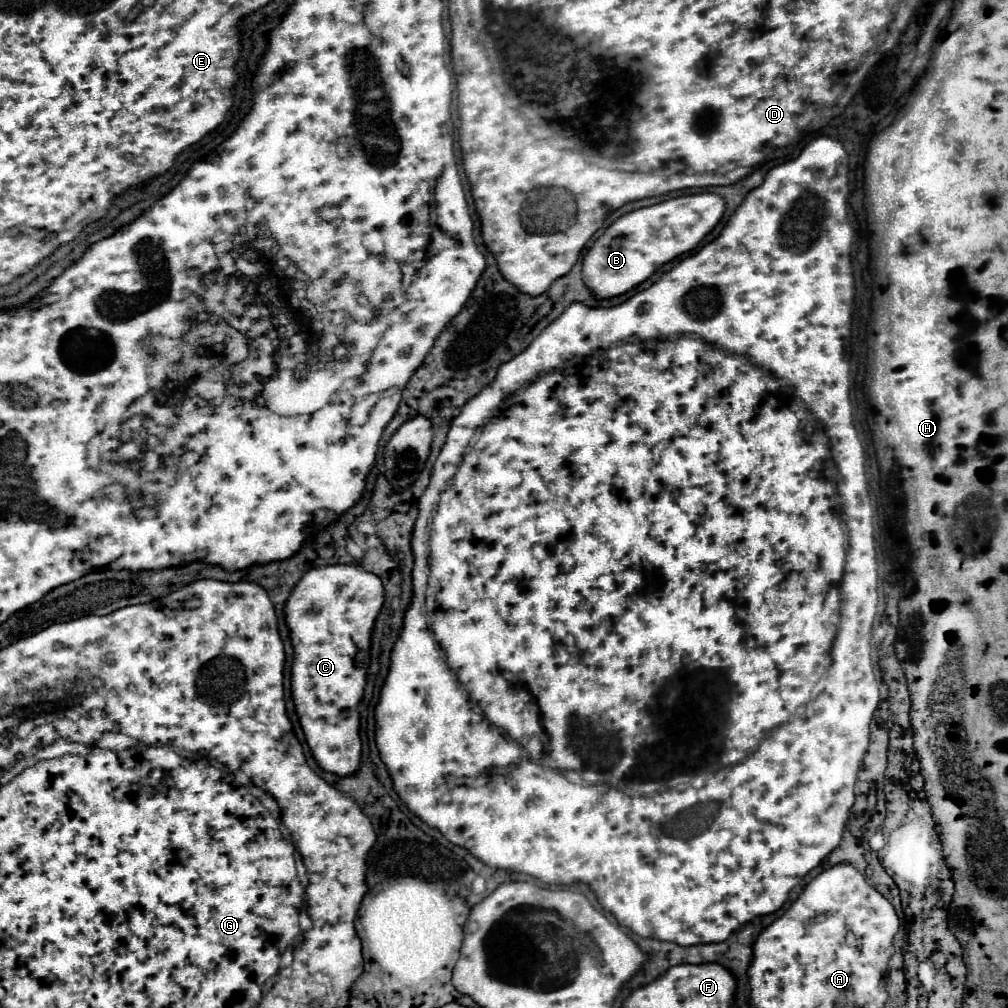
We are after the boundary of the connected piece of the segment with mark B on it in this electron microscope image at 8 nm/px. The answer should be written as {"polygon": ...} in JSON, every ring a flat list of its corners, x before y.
{"polygon":[[712,192,678,196,654,206,634,210,620,216,586,252,582,260,582,280,586,288,600,300,626,294,660,266,680,254,694,250,704,236,720,222,724,214,724,200]]}

